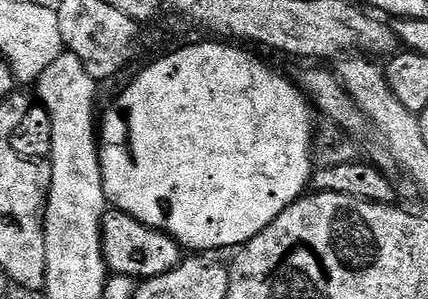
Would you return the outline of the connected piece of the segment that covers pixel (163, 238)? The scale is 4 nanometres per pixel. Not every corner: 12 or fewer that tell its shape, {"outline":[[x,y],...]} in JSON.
{"outline":[[105,210],[104,263],[135,281],[173,271],[182,248],[124,211]]}

